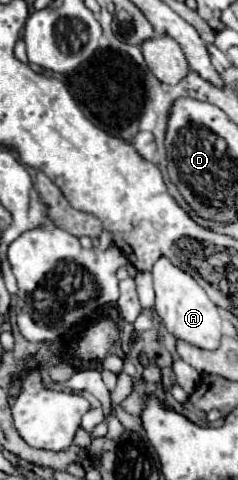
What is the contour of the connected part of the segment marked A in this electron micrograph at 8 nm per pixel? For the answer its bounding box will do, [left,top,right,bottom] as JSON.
[153,258,221,350]

